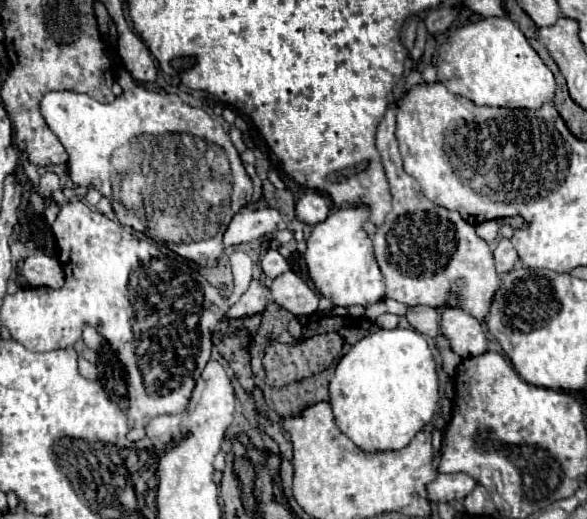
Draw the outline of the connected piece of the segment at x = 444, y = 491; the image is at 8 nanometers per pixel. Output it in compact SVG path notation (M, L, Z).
M439 474L435 482L429 484L429 498L431 502L451 502L461 500L477 486L477 480L473 480L469 474Z

